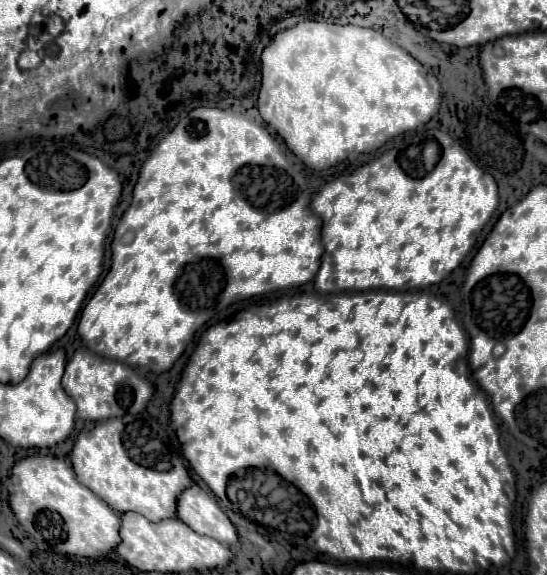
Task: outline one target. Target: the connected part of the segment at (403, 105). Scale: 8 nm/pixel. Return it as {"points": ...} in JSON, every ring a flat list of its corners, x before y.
{"points":[[300,21,298,25,278,31,272,37,272,41,264,47,264,51,260,55,260,63,262,63,262,85,258,91,258,111,260,111,262,119,270,127,274,127,276,133,284,139,286,147,310,169,318,169,318,171,328,169,328,167,344,161,350,153,366,153,366,151,378,149,388,139,428,123,440,109,440,83,436,81,436,77,432,73,428,73,410,53,406,53,404,49,400,49,396,43,392,43,390,39,386,39,382,33,378,33,374,29,366,29,366,27,358,27,358,25,336,25,336,23,324,23,324,21]]}

